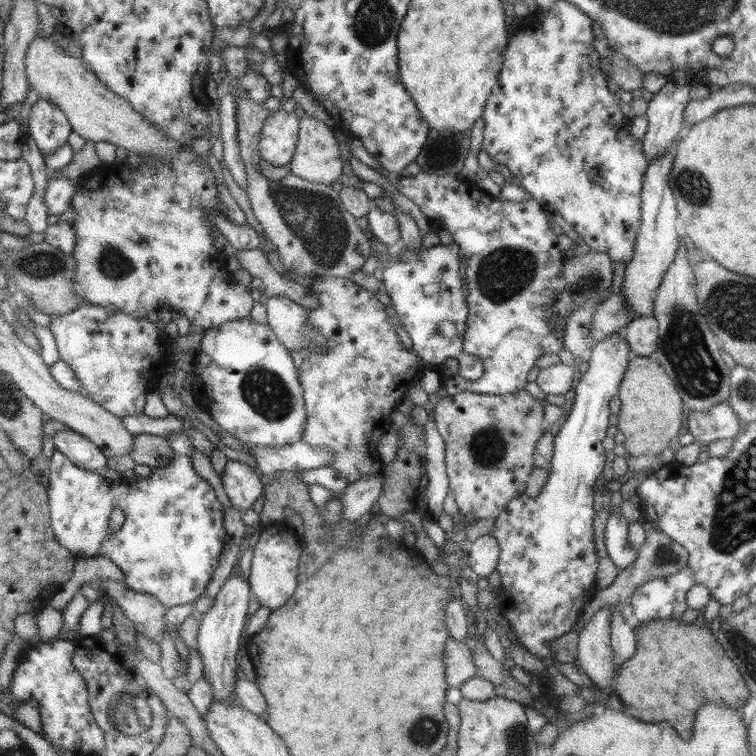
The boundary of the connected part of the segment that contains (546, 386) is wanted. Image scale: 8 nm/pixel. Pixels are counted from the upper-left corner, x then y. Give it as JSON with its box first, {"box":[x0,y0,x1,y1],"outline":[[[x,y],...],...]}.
{"box":[537,363,577,394],"outline":[[[563,363],[551,365],[539,370],[537,384],[540,390],[548,394],[566,394],[572,391],[577,380],[576,366]]]}

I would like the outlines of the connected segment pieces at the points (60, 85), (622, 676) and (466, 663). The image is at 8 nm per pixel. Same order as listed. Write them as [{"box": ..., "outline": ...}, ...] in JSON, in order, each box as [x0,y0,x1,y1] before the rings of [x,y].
[{"box":[25,37,184,161],"outline":[[[37,37],[30,43],[25,55],[25,74],[31,91],[36,92],[40,100],[54,104],[70,121],[73,130],[86,140],[96,144],[103,141],[137,154],[149,152],[158,161],[173,156],[184,147],[160,127],[148,122],[144,115],[132,110],[132,106],[108,90],[82,60],[67,56],[51,38]]]},{"box":[610,618,751,740],"outline":[[[656,618],[634,622],[635,654],[621,668],[616,669],[616,677],[610,684],[626,707],[626,713],[640,722],[670,722],[676,732],[688,740],[692,736],[694,716],[704,704],[719,704],[740,710],[747,703],[751,692],[746,686],[734,661],[724,653],[722,646],[706,625],[686,624],[672,618]]]},{"box":[444,638,477,688],"outline":[[[448,638],[448,646],[444,652],[444,664],[446,664],[446,678],[449,687],[460,688],[466,680],[477,676],[477,666],[473,661],[473,652],[467,641],[456,641],[456,638]]]}]

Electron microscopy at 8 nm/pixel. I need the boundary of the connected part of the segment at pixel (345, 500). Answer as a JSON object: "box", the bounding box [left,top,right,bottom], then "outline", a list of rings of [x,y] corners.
{"box":[341,472,384,521],"outline":[[[384,472],[369,474],[349,484],[341,493],[342,515],[344,519],[358,521],[376,509],[376,502],[383,489]]]}

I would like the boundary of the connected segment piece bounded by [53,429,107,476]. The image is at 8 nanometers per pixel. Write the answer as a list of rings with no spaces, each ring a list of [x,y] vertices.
[[[72,429],[58,431],[53,435],[55,448],[66,458],[69,458],[76,466],[84,470],[104,475],[107,464],[107,456],[91,440]]]

